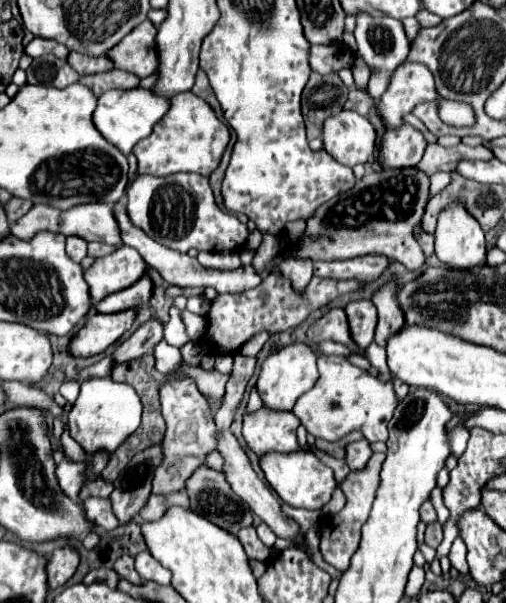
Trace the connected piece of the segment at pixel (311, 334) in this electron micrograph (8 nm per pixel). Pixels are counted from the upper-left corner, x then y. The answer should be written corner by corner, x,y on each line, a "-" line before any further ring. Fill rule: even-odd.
338,307
330,309
324,317
314,321
306,331
306,339
308,339
308,343
318,343
318,341
330,339
330,341
346,345
356,355
364,355
364,349
360,349
360,347
356,347
356,343
352,343
352,335
348,335
348,319
344,319
344,309
338,309

